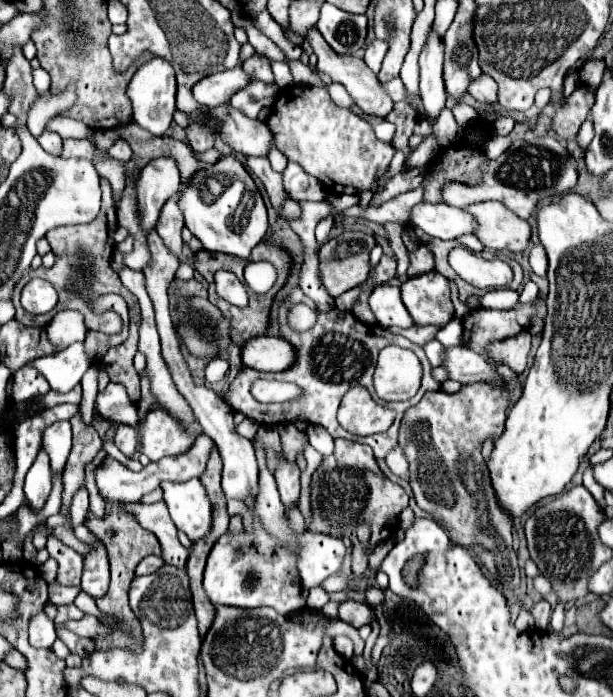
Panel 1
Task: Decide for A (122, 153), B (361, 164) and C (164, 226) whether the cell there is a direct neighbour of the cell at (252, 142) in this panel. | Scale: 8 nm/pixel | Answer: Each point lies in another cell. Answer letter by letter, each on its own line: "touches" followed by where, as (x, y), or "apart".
A: apart
B: touches (269, 128)
C: apart

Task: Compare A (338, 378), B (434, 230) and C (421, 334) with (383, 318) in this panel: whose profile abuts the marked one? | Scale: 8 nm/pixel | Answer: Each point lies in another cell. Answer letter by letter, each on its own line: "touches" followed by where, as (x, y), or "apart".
A: touches (382, 326)
B: apart
C: touches (402, 327)

